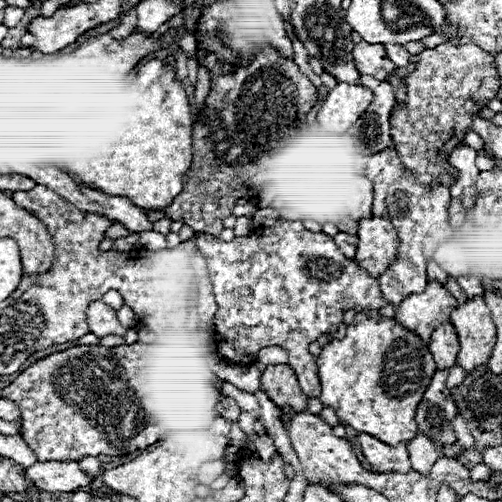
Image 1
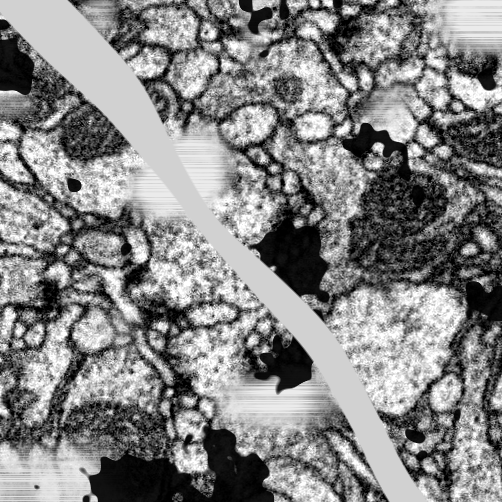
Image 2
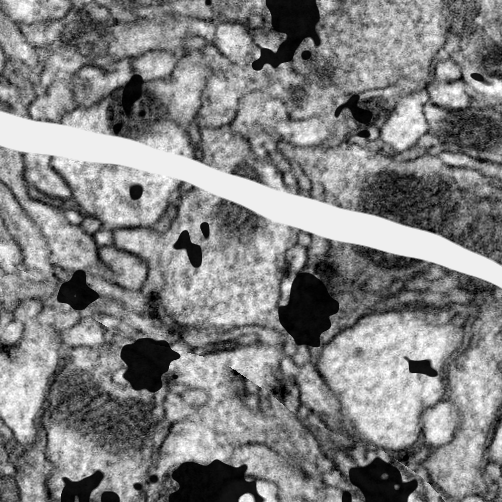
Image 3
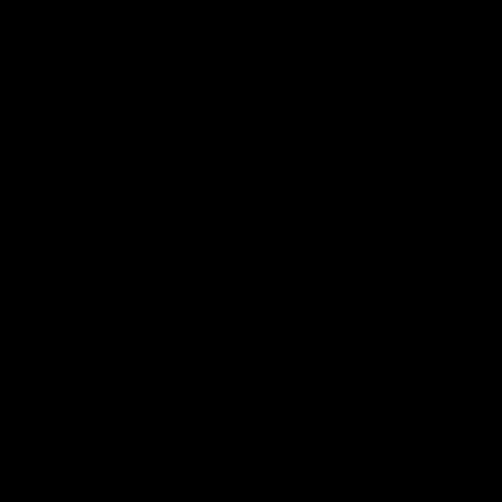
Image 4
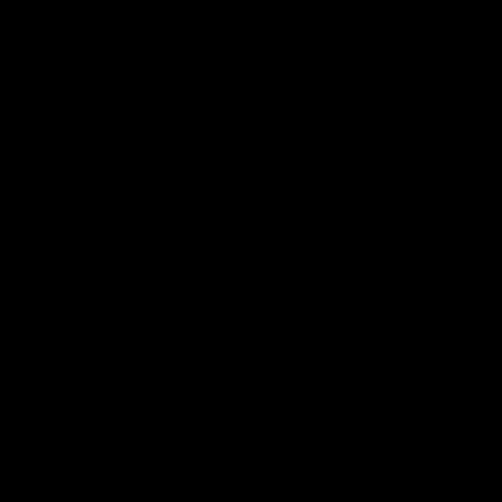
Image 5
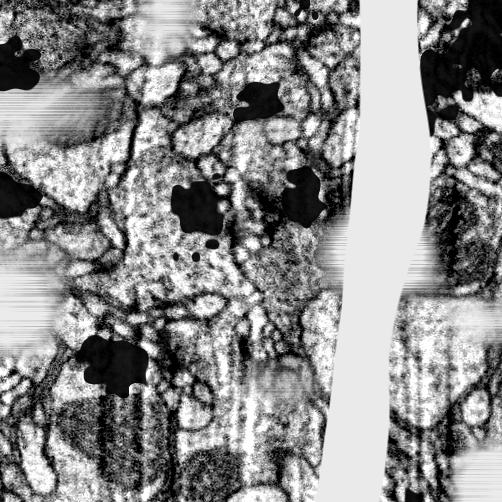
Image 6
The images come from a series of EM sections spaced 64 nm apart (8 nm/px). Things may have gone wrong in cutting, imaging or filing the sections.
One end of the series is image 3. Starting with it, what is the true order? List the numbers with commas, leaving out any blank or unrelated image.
3, 1, 2, 6

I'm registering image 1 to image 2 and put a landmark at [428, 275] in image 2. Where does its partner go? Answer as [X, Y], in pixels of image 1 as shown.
[194, 92]

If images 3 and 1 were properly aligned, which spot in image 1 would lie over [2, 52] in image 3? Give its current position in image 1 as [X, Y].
[483, 491]

